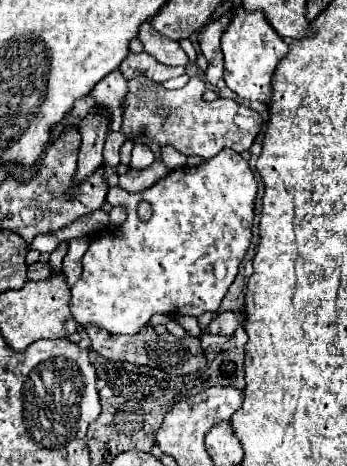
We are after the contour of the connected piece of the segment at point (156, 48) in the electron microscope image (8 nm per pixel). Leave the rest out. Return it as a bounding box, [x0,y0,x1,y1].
[138,21,190,67]

